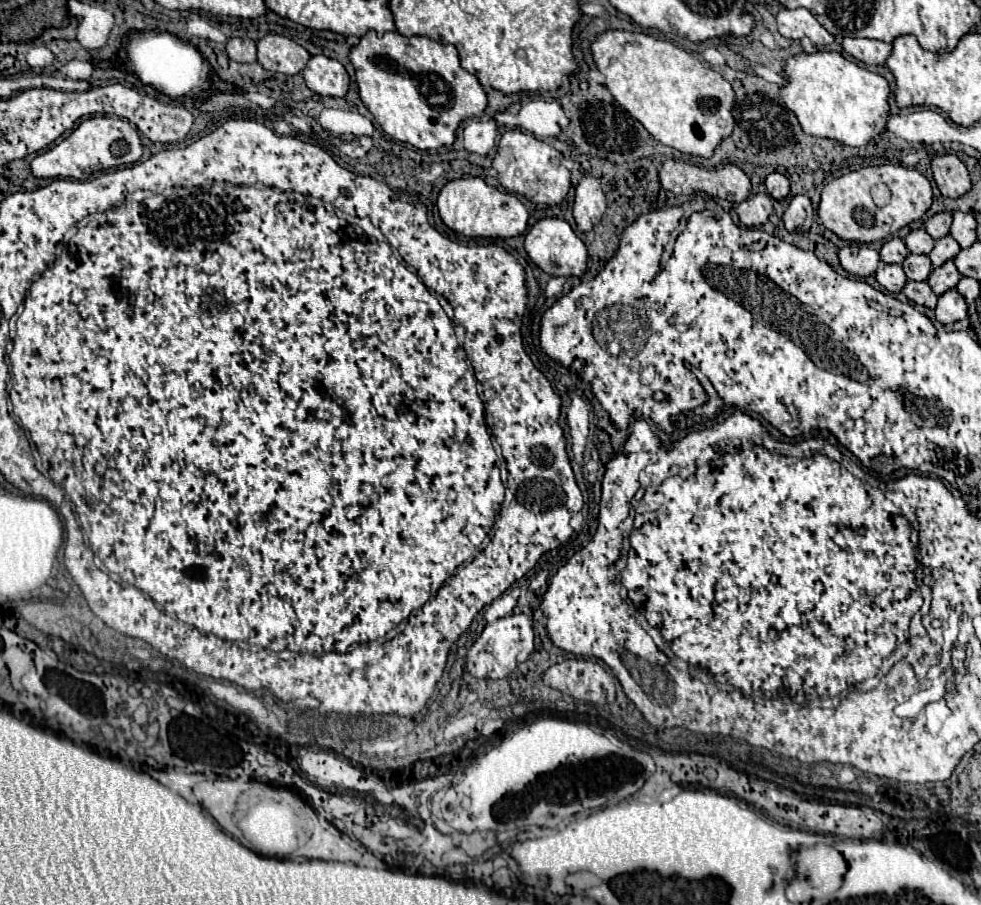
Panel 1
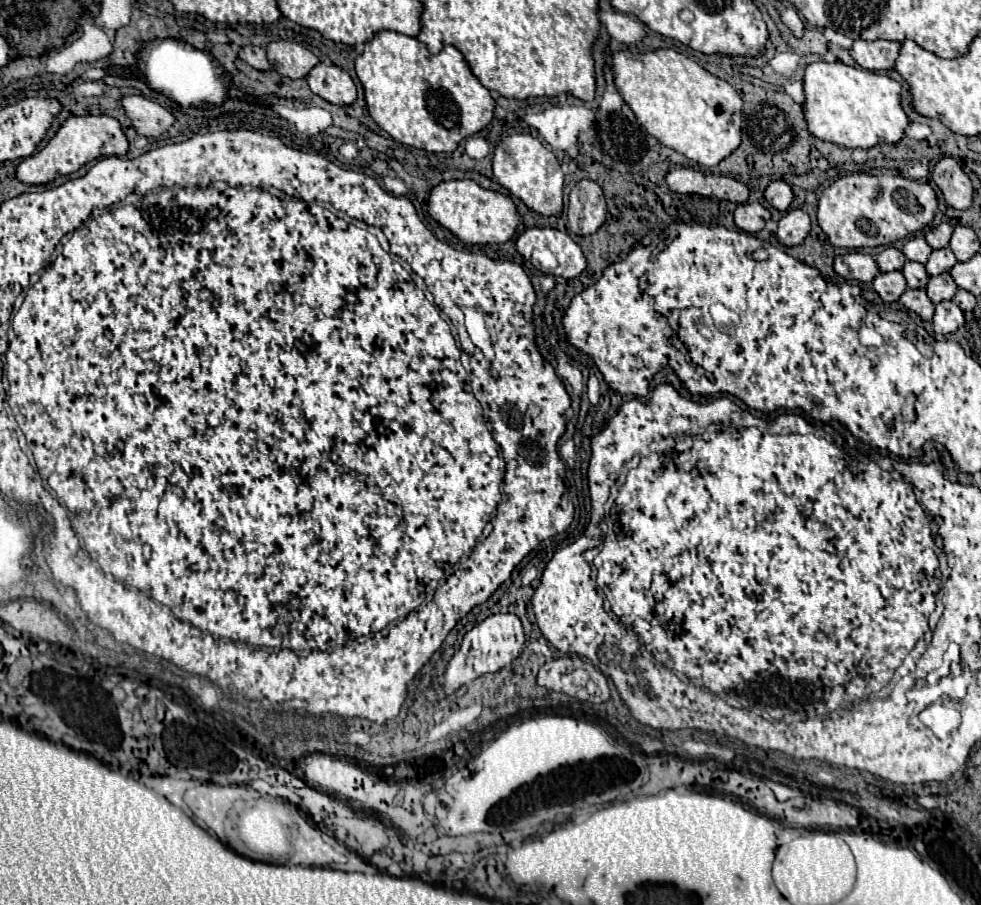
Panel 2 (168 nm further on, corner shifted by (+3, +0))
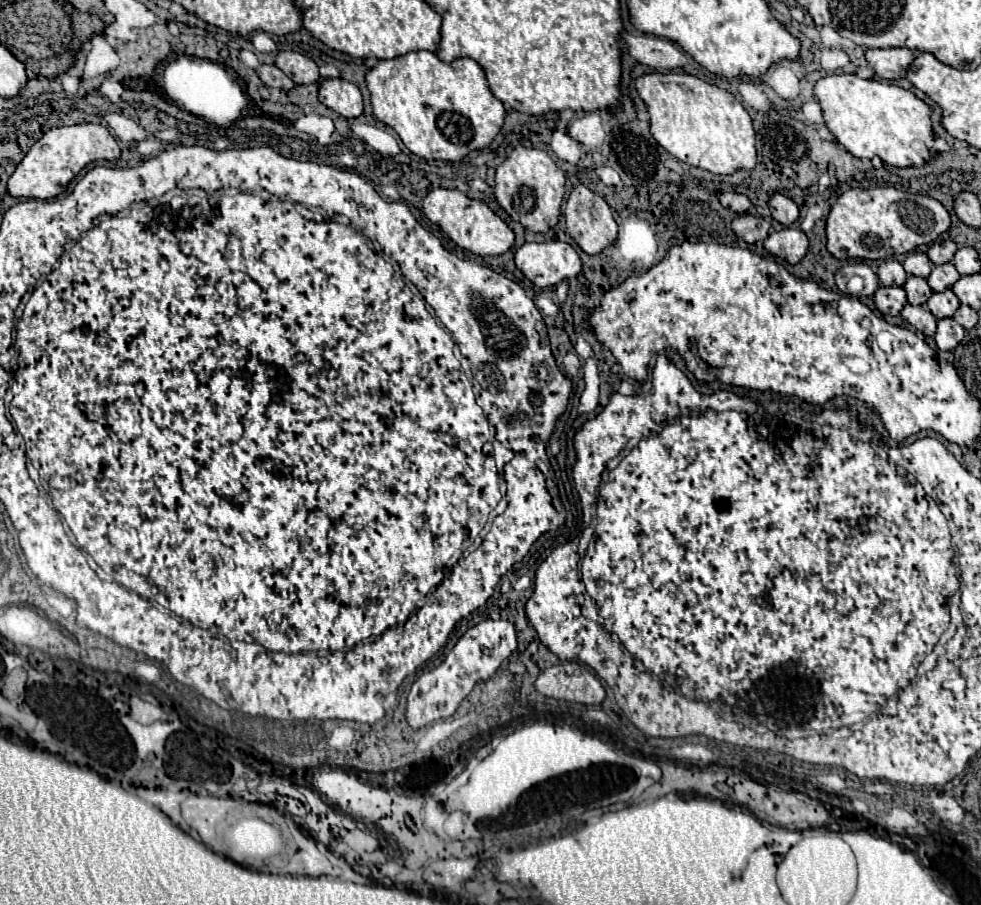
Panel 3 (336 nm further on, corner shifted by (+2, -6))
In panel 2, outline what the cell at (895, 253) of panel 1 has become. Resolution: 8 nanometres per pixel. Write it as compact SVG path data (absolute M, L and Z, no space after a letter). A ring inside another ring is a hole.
M886 247L882 253L878 253L876 257L876 263L880 267L880 271L896 271L896 269L902 269L904 267L904 253L896 247Z

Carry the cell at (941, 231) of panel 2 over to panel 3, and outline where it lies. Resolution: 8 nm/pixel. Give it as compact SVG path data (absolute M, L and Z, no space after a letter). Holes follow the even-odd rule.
M943 239L943 241L935 241L929 247L927 255L929 255L933 265L943 265L943 263L949 263L953 259L955 251L957 251L957 245L951 239Z

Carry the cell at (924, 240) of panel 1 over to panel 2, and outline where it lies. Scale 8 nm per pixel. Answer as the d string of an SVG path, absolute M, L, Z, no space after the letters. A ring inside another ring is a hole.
M916 235L916 237L912 237L912 239L906 241L906 245L904 245L902 251L904 251L906 259L918 261L918 263L926 263L928 257L930 257L930 253L932 253L932 247L926 243L926 239L922 235Z

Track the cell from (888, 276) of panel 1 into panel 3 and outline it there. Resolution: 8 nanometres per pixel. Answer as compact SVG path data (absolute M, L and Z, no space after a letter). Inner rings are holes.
M879 287L877 293L875 293L875 297L873 297L873 301L875 301L875 307L877 307L885 317L887 317L887 315L895 317L895 315L899 315L901 309L905 307L907 295L905 295L903 287Z

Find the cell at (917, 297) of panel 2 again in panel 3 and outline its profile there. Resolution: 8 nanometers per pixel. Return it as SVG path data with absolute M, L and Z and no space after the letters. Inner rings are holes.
M905 305L901 311L901 317L911 323L915 329L923 331L925 335L933 335L935 333L935 317L931 315L931 311L925 305Z

